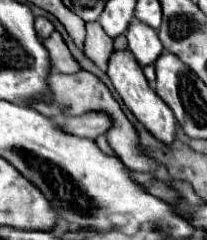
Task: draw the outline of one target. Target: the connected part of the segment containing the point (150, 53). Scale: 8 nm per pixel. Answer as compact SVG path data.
M133 18L129 22L127 40L129 40L129 50L133 52L133 56L137 58L137 62L141 66L153 64L157 60L157 56L163 52L163 44L159 42L157 30L143 26L143 22L139 22L137 18Z

